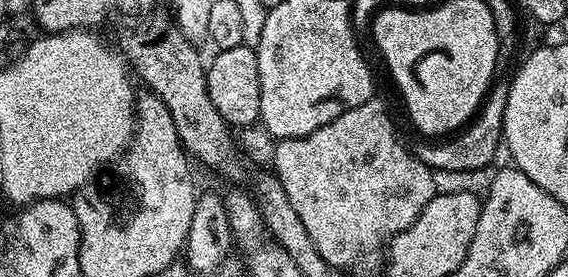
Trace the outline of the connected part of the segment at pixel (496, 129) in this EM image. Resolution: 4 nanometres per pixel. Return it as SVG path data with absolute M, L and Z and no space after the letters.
M495 81L491 85L476 117L462 127L453 136L447 137L439 146L429 146L429 141L422 140L418 147L413 147L416 155L425 166L435 172L451 170L454 174L466 174L469 170L482 170L498 154L498 146L503 145L502 129L504 128L504 108L508 104L509 81Z

